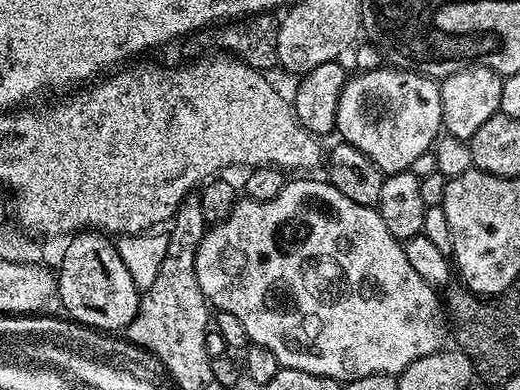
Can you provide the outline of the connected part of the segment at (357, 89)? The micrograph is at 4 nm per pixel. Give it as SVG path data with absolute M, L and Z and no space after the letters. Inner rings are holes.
M380 68L378 70L362 70L354 73L346 81L343 92L339 96L339 112L337 113L337 129L336 133L340 135L346 142L350 142L355 148L359 148L359 152L363 152L370 158L375 165L382 170L385 174L397 174L401 170L408 170L416 167L416 162L427 155L434 149L434 145L437 142L439 135L442 133L443 127L441 124L441 88L436 81L432 82L425 74L416 74L416 69L410 68L408 70L399 70L396 68Z

